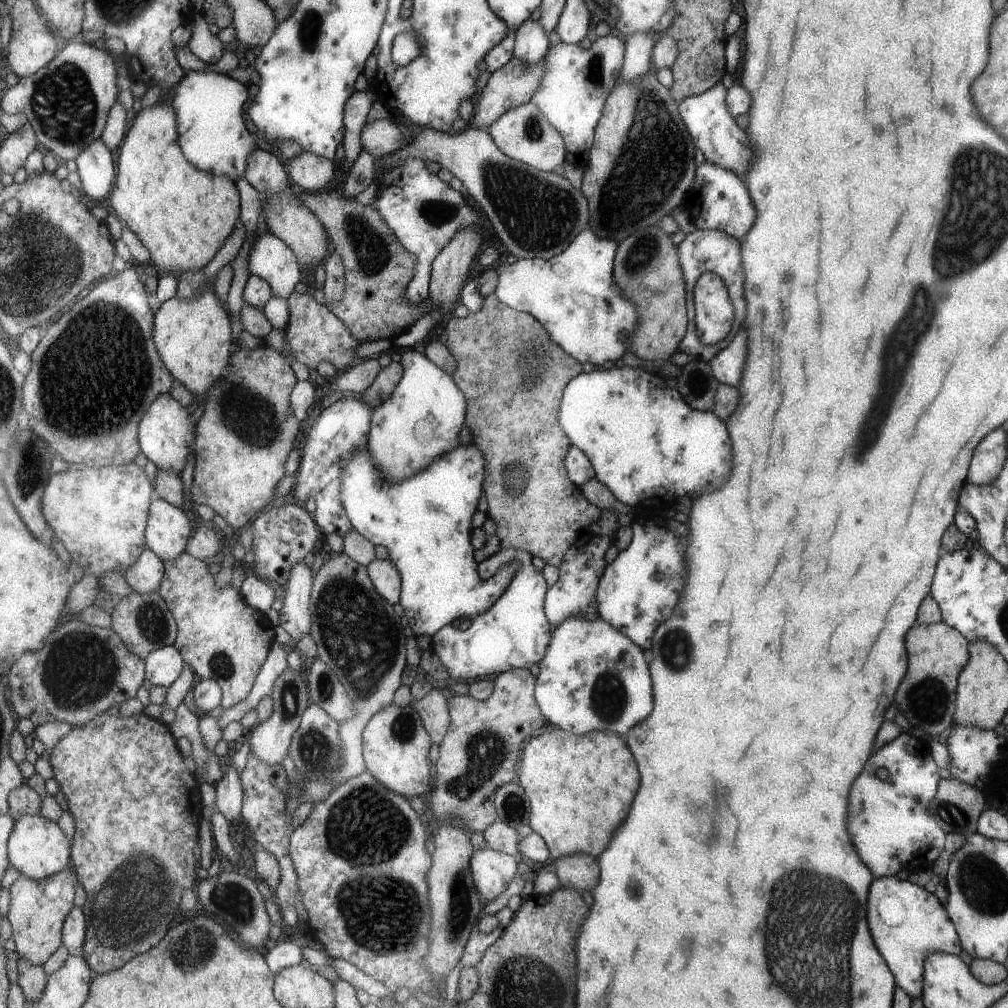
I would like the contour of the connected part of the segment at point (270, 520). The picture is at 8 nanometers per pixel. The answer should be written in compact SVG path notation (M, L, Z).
M301 504L270 507L262 512L249 528L252 531L251 549L254 561L248 567L248 571L265 580L277 582L281 586L289 579L293 566L299 563L307 552L311 551L317 540L318 532L312 514L305 511Z

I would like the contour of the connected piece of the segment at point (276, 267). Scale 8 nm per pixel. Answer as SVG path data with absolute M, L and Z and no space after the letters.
M269 232L255 238L248 258L249 274L267 282L272 294L279 298L287 299L293 292L293 286L302 278L295 253Z

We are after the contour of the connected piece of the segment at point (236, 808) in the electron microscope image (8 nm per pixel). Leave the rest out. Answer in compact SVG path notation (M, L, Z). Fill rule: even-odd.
M235 766L228 767L224 777L218 782L217 789L219 789L219 796L215 806L205 810L203 817L209 821L213 813L219 811L226 816L229 824L241 821L242 786Z

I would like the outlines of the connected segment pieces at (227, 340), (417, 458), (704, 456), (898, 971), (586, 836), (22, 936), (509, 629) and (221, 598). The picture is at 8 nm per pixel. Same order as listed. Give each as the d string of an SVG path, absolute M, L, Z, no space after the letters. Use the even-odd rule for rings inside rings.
M238 222L233 234L227 238L225 246L204 268L207 278L210 278L204 291L191 301L176 297L166 300L156 312L154 339L160 355L174 378L197 397L203 397L231 363L234 337L232 318L227 305L217 300L212 287L220 268L227 263L237 261L238 250L245 237L245 227Z
M409 350L400 356L399 362L404 367L400 382L396 384L392 394L371 413L371 426L366 443L372 462L378 467L384 479L391 483L408 479L427 469L441 455L459 445L457 433L463 426L463 410L466 410L464 393L455 388L452 377L437 368L437 365L425 358L423 354Z
M609 368L609 370L595 370L589 374L577 375L564 387L563 398L560 400L559 408L560 427L564 429L564 433L571 441L571 446L576 446L581 449L581 452L588 456L595 469L595 478L604 484L612 493L613 496L620 502L630 507L651 507L657 505L657 500L667 500L667 504L673 504L677 498L681 496L699 496L699 494L707 494L713 492L717 488L721 488L729 476L729 468L731 468L731 442L725 430L725 424L713 414L713 412L697 412L691 410L683 398L679 396L679 392L675 388L667 388L665 380L661 376L653 376L645 370L639 368Z
M876 877L868 888L867 921L872 939L896 983L913 1000L921 996L924 980L924 958L932 952L958 955L961 945L956 928L937 897L908 881L893 877Z
M552 726L525 744L517 783L530 802L528 826L544 840L548 848L548 858L553 862L565 855L597 856L607 848L615 828L629 812L629 804L639 786L639 772L621 736L597 731L577 735Z
M73 866L47 879L35 880L20 874L9 887L11 903L7 918L13 928L16 952L34 965L44 965L56 954L63 942L64 924L68 914L76 905L76 884L78 875Z
M499 549L482 560L478 566L482 579L495 575L509 563L518 563L518 567L503 594L487 611L473 617L463 627L458 623L445 625L430 638L430 650L438 656L453 680L489 678L489 674L498 675L503 670L529 669L546 655L553 629L544 613L544 596L549 586L542 572L531 565L532 558L525 551Z
M185 552L179 559L167 561L164 579L160 586L163 598L168 602L179 624L180 632L174 644L190 664L191 668L202 679L212 678L222 689L220 704L223 709L231 708L241 702L249 692L253 678L256 678L257 670L263 666L269 652L269 644L273 642L273 626L261 614L260 610L251 608L230 583L223 590L217 590L215 584L217 577L211 574L209 562L193 557Z

